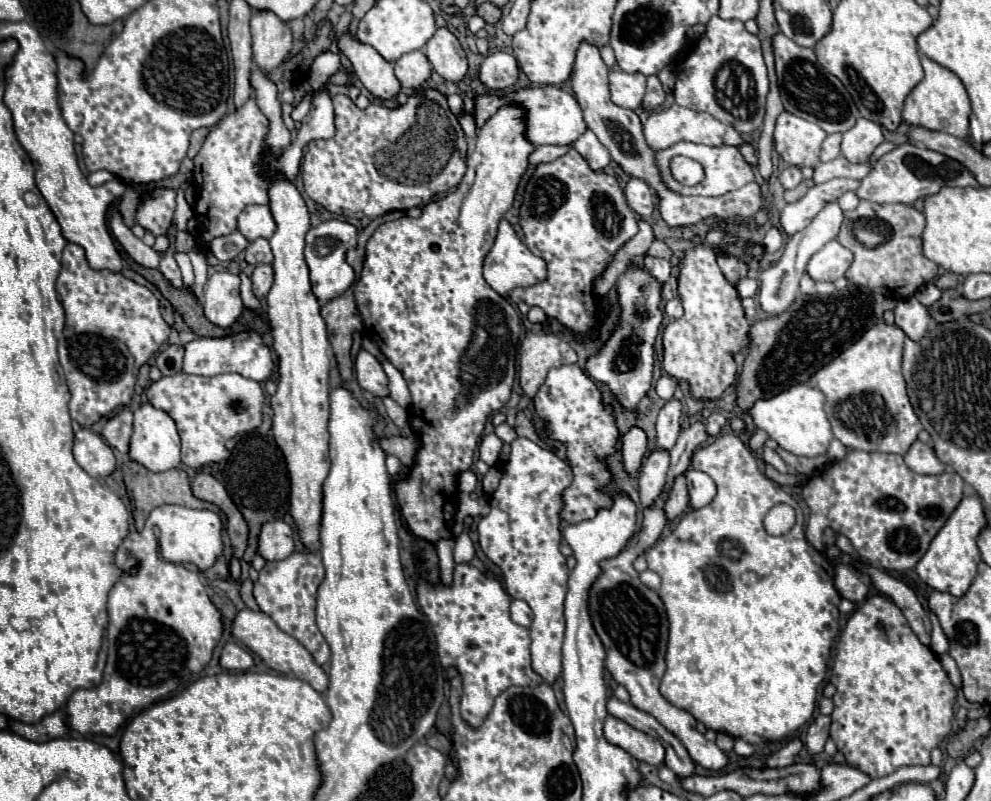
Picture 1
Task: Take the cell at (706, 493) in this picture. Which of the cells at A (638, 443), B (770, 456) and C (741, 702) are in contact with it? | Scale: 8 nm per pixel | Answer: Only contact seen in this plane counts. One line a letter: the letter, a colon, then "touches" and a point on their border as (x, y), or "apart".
A: apart
B: apart
C: touches (713, 482)

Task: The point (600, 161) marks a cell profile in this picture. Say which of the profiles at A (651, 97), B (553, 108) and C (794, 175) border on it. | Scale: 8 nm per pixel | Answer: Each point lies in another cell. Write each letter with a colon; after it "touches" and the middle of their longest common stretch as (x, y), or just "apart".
A: apart
B: touches (579, 136)
C: apart

